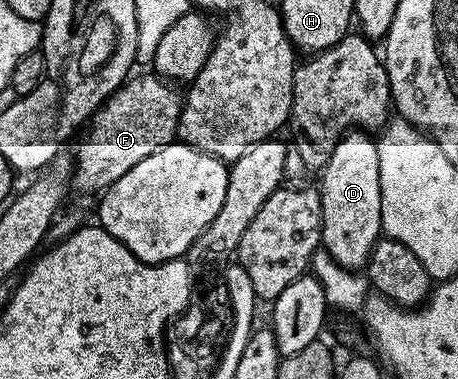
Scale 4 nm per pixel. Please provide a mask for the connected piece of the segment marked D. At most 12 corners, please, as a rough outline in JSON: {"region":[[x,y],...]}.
{"region":[[360,130],[320,175],[321,247],[368,264],[383,235],[376,142]]}

